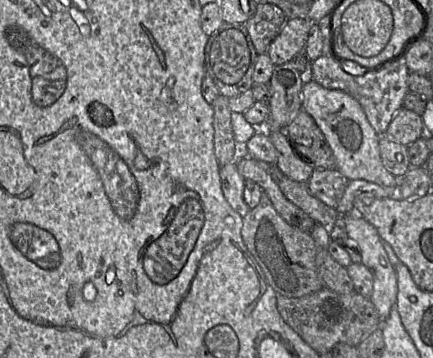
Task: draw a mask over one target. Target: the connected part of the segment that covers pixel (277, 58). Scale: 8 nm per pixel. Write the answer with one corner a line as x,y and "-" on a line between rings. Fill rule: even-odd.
306,18
287,19
280,33
270,43
267,54
274,65
289,62
294,55
304,51
311,21

